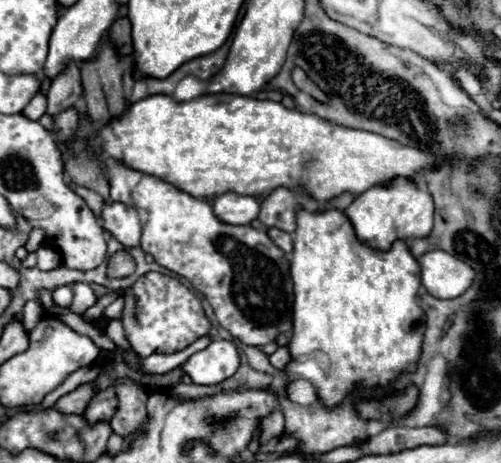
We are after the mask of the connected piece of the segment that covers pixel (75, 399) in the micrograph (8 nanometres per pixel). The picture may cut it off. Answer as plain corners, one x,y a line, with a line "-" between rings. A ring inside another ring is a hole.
84,383
78,389
74,389
72,393
60,397
56,401
56,409
62,411
62,413
78,413
78,415
82,415
96,393
98,393
98,389
96,389
94,383

